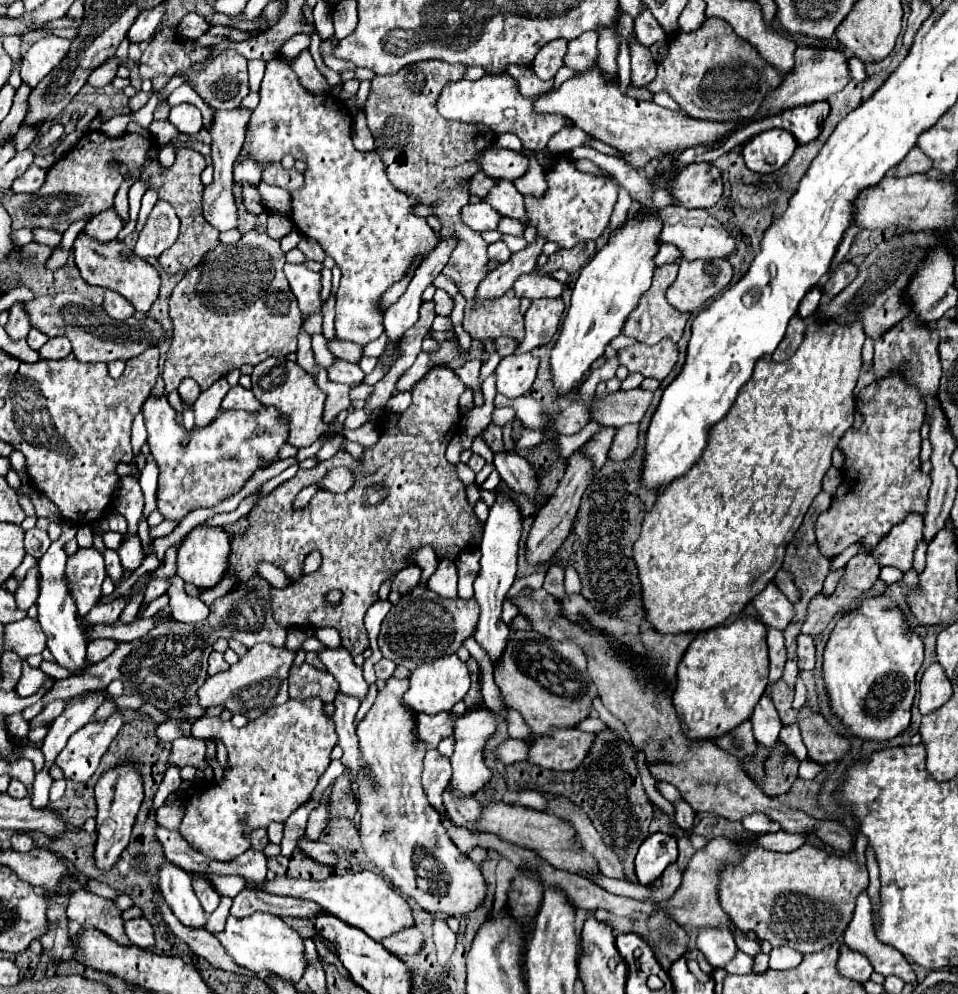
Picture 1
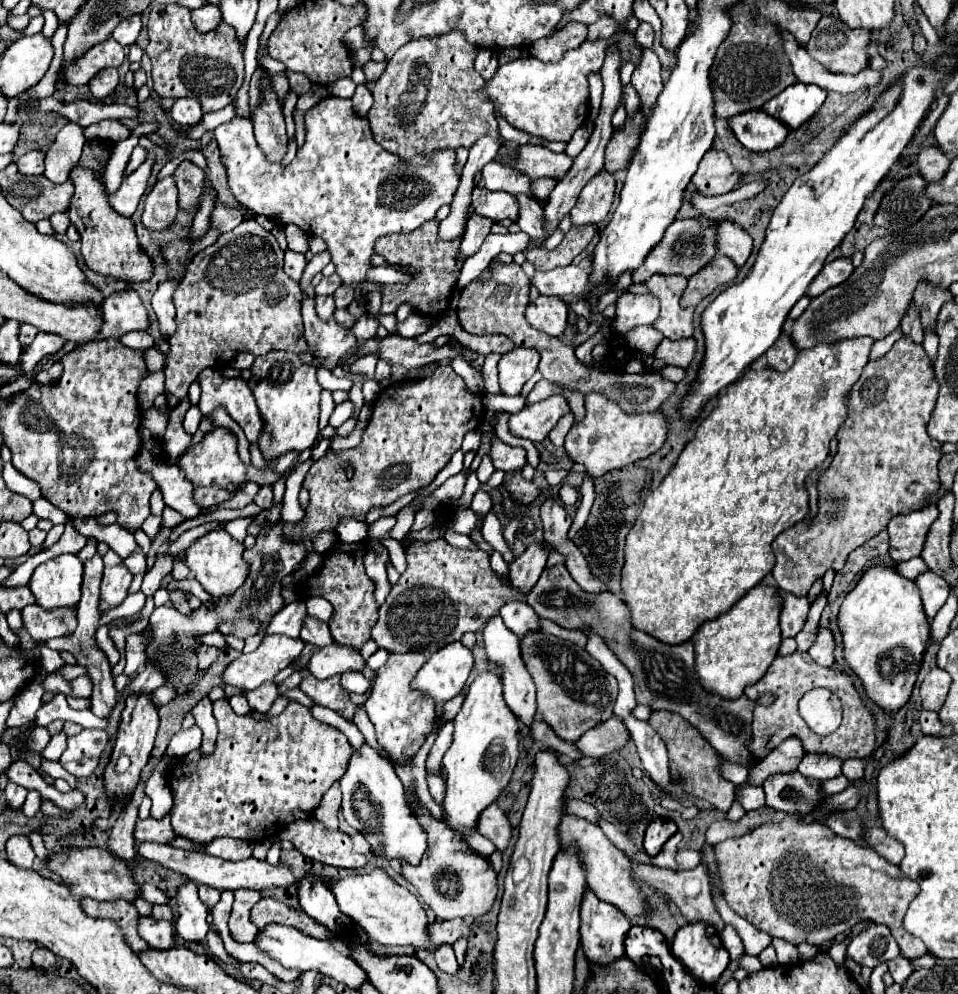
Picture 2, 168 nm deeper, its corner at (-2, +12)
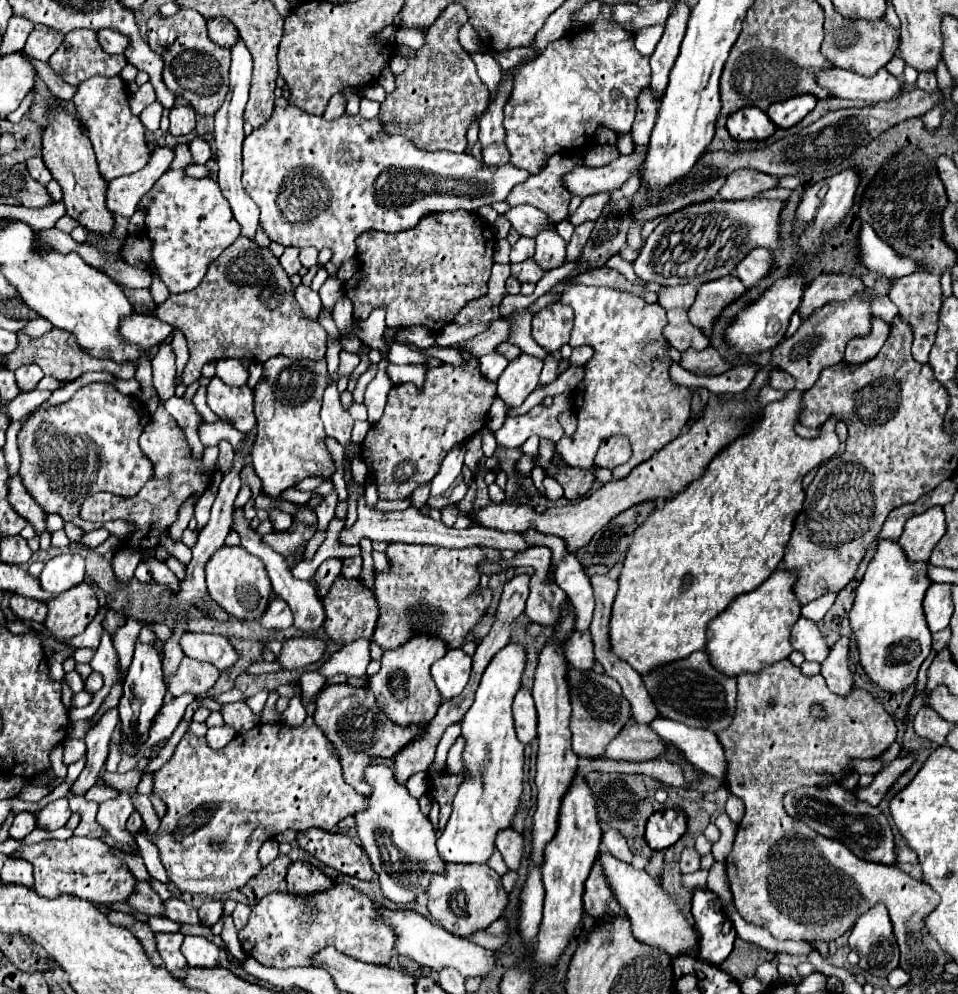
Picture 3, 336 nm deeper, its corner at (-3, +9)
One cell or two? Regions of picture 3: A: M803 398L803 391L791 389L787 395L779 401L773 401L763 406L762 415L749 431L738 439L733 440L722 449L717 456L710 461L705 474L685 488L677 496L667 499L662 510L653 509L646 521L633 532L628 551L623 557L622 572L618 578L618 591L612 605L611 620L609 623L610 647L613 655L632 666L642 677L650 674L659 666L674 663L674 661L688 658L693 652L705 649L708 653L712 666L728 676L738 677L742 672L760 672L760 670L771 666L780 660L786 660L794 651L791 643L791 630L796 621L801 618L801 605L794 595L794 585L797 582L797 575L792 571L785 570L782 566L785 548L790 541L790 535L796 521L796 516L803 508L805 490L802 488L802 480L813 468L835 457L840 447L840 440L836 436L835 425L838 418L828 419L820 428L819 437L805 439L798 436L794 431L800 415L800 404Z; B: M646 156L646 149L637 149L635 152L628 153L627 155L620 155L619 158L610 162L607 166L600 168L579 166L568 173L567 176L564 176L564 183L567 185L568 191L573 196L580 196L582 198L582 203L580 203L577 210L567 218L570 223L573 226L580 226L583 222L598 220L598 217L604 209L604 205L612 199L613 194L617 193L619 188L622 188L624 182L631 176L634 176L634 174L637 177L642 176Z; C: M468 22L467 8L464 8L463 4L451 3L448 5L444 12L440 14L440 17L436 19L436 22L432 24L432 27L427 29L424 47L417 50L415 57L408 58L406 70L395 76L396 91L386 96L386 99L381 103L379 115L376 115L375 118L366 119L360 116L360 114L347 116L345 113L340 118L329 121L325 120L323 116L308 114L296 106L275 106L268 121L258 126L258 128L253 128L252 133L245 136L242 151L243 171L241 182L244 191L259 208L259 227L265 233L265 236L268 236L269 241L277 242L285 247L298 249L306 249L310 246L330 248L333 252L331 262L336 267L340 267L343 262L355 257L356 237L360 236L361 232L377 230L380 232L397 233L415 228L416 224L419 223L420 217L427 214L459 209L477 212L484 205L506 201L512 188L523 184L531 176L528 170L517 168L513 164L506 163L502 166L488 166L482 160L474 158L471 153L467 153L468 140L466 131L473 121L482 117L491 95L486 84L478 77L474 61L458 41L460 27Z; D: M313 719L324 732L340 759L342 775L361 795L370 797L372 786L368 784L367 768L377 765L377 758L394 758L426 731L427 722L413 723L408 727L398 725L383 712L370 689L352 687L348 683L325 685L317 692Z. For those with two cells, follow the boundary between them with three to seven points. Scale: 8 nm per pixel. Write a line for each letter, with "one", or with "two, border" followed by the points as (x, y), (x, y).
A: two, border (781, 566), (755, 588), (738, 594), (706, 626), (705, 648)
B: two, border (612, 194), (603, 191), (587, 195), (582, 199)
C: two, border (379, 114), (383, 128), (386, 131), (405, 135), (420, 149), (454, 152), (466, 151)
D: one

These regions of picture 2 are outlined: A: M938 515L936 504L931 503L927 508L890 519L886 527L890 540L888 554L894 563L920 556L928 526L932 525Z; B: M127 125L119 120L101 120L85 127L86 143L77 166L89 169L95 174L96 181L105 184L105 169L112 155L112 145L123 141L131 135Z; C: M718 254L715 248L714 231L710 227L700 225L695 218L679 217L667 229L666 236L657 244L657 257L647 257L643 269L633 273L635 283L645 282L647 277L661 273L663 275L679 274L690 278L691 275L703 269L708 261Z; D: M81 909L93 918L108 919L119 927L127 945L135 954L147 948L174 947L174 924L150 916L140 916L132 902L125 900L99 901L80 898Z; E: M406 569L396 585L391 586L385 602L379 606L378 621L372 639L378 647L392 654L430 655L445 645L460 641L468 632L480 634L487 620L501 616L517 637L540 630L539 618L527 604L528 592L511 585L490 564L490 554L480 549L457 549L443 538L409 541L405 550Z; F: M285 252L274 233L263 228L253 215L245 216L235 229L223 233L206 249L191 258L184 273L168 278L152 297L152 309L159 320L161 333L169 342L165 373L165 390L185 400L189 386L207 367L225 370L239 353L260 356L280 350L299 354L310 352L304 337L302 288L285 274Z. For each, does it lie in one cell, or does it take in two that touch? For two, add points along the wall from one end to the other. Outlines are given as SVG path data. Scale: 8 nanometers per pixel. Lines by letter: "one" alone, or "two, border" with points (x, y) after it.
A: one
B: two, border (86, 140), (95, 136), (106, 140), (111, 145)
C: one
D: two, border (139, 915), (136, 926), (137, 931), (149, 947)
E: two, border (526, 602), (521, 600), (508, 601), (497, 614)
F: two, border (184, 273), (183, 278), (172, 294), (175, 310), (173, 318), (175, 328), (168, 338)

